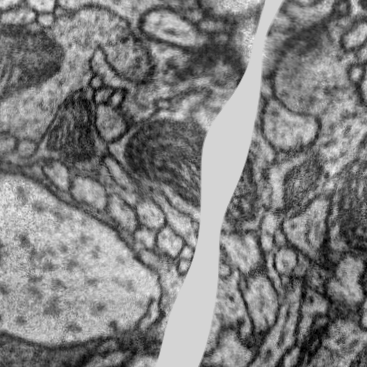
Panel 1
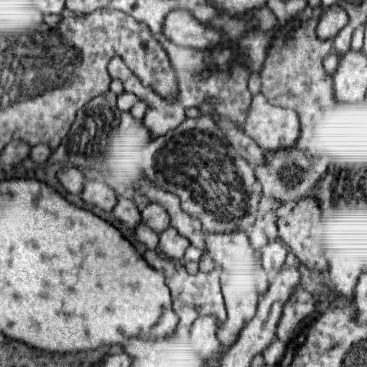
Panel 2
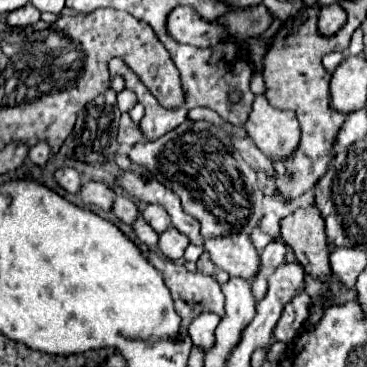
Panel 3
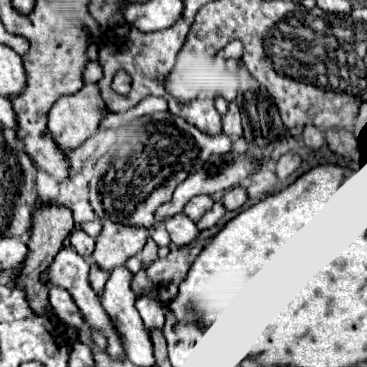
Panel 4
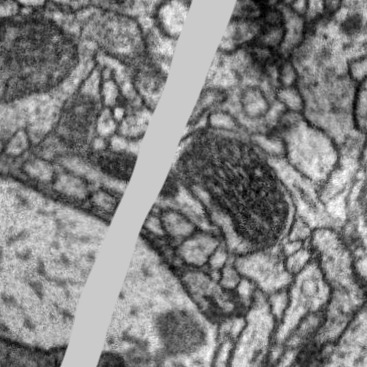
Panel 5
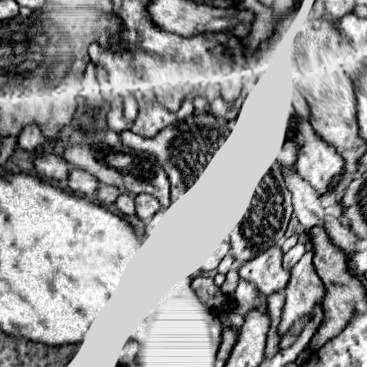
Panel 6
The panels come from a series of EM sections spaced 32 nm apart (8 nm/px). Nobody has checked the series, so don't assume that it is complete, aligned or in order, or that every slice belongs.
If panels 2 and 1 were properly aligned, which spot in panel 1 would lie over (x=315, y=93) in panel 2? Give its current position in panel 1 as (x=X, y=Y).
(x=338, y=100)

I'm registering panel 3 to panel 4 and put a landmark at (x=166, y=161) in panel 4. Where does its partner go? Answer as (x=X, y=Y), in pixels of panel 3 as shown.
(x=192, y=170)

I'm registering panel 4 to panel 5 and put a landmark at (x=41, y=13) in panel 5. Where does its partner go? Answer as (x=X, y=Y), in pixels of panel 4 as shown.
(x=295, y=5)

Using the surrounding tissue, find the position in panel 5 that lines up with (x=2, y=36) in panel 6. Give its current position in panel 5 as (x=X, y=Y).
(x=2, y=35)

